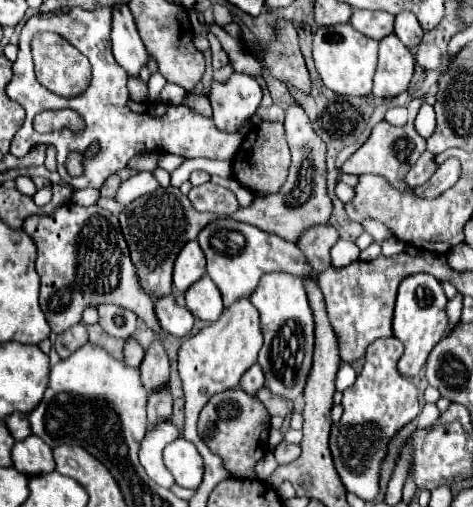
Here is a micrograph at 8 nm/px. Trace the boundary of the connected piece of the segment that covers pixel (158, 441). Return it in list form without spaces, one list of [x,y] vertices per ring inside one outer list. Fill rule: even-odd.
[[[158,420],[154,426],[148,426],[146,436],[140,444],[140,464],[144,466],[148,478],[162,488],[170,488],[174,484],[170,470],[162,462],[162,450],[178,436],[180,430],[172,420]]]

